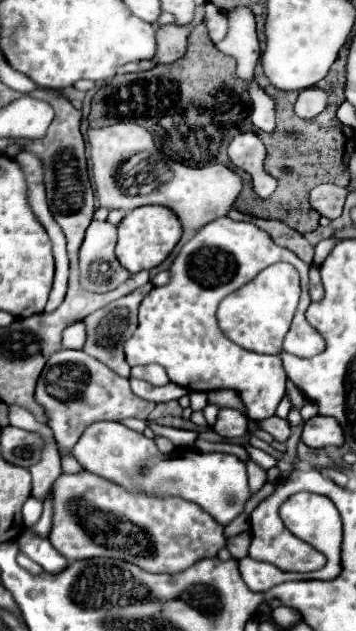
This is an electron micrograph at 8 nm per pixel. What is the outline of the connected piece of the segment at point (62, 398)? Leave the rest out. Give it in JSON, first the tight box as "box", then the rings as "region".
{"box":[38,349,156,455],"region":[[[62,349],[54,353],[40,379],[38,379],[38,403],[46,407],[46,415],[50,417],[48,425],[54,431],[56,443],[62,455],[72,453],[82,431],[94,421],[122,421],[128,417],[148,419],[156,403],[144,401],[132,393],[130,381],[116,375],[110,367],[100,363],[98,359],[86,355],[84,351]]]}

